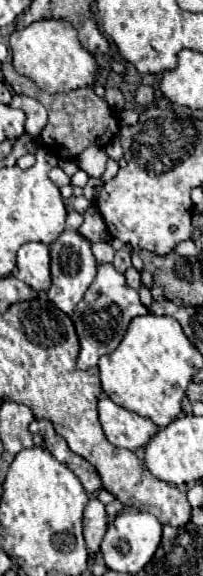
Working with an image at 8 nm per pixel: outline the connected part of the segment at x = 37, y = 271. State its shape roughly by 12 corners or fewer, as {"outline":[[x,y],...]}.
{"outline":[[49,245],[17,251],[17,277],[35,291],[51,287]]}

